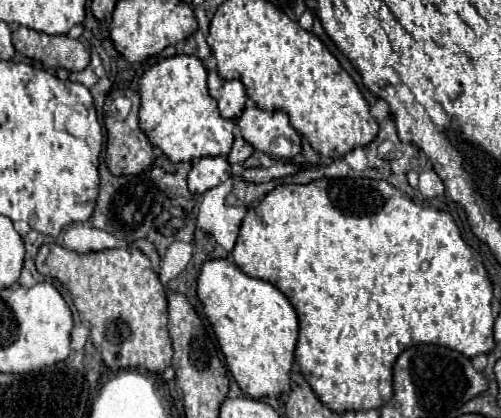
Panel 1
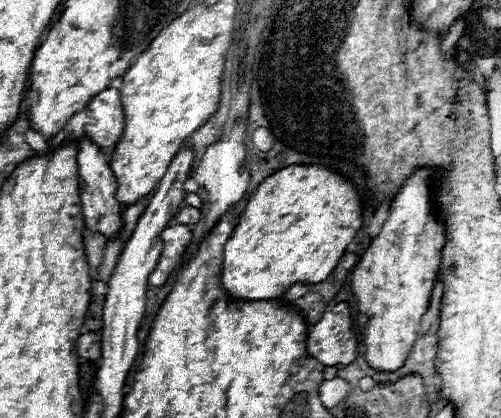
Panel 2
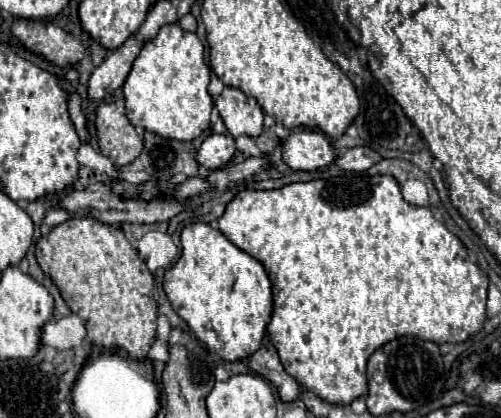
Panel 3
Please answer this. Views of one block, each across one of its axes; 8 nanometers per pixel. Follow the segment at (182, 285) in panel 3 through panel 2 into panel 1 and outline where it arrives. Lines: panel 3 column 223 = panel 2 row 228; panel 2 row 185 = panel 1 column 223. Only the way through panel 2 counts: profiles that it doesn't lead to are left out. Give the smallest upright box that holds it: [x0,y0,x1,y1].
[198,260,298,398]

